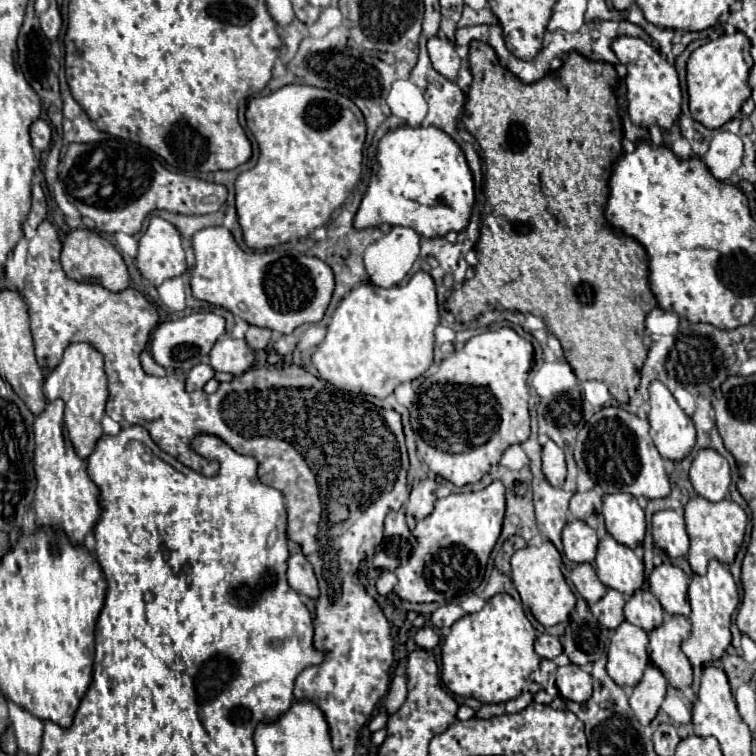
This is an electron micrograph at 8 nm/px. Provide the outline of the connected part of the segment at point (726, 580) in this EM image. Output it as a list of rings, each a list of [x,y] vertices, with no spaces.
[[[715,559],[709,563],[709,571],[707,575],[699,577],[695,575],[689,583],[689,603],[691,603],[691,637],[683,643],[683,653],[687,655],[687,659],[691,661],[693,667],[703,667],[707,663],[719,661],[721,655],[727,651],[727,647],[731,645],[731,615],[739,605],[739,593],[737,593],[737,585],[729,573],[727,567],[723,567],[721,563],[717,563]]]

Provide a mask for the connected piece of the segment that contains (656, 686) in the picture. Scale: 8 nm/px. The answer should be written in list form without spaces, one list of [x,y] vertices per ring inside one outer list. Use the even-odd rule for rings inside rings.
[[[647,665],[643,679],[633,687],[629,695],[629,705],[643,725],[649,725],[655,719],[665,699],[665,693],[667,693],[665,677],[655,665]]]

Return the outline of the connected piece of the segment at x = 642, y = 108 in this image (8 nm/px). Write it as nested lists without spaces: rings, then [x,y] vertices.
[[[619,37],[613,43],[613,51],[619,61],[627,67],[627,101],[629,101],[629,117],[637,127],[649,129],[651,125],[661,127],[663,131],[671,131],[673,123],[681,115],[681,87],[675,67],[671,67],[661,53],[657,53],[651,45],[635,37]]]

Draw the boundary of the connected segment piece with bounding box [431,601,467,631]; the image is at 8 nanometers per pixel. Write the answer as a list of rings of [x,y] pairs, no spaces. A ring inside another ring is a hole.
[[[450,601],[447,605],[441,605],[433,615],[431,615],[431,623],[433,627],[447,631],[455,621],[459,621],[461,617],[465,617],[467,613],[461,609],[461,606],[454,601]]]

